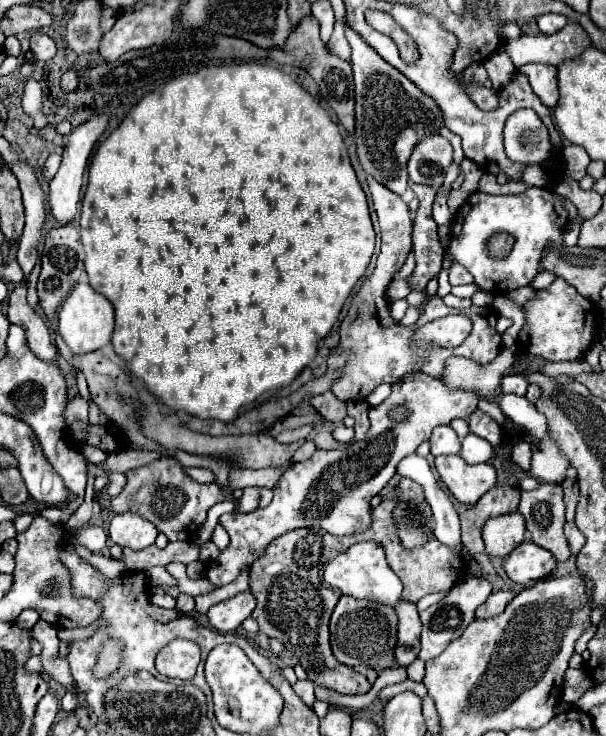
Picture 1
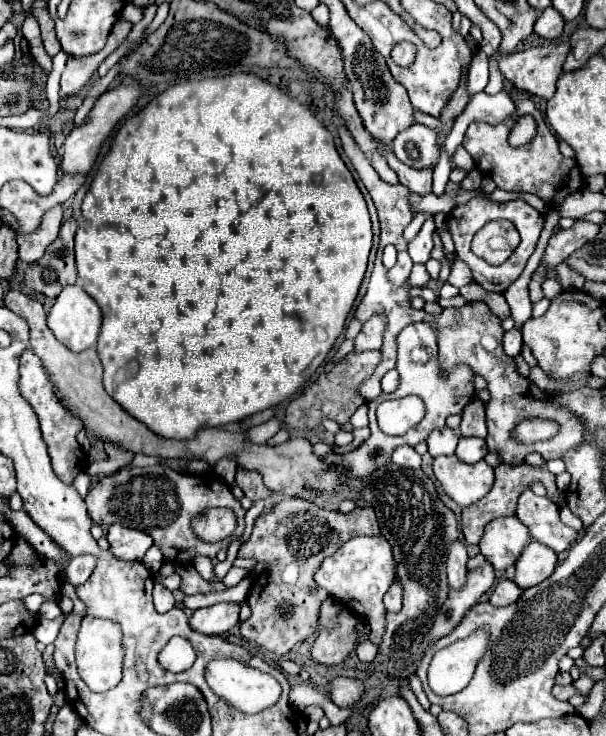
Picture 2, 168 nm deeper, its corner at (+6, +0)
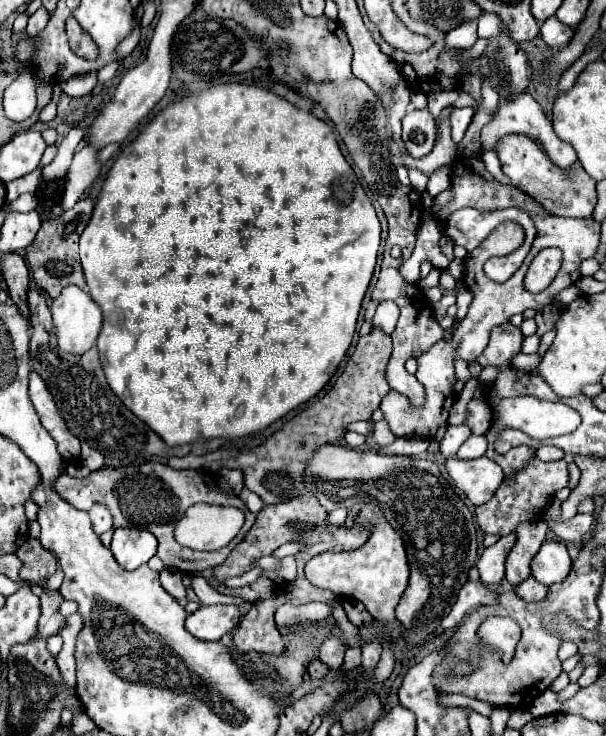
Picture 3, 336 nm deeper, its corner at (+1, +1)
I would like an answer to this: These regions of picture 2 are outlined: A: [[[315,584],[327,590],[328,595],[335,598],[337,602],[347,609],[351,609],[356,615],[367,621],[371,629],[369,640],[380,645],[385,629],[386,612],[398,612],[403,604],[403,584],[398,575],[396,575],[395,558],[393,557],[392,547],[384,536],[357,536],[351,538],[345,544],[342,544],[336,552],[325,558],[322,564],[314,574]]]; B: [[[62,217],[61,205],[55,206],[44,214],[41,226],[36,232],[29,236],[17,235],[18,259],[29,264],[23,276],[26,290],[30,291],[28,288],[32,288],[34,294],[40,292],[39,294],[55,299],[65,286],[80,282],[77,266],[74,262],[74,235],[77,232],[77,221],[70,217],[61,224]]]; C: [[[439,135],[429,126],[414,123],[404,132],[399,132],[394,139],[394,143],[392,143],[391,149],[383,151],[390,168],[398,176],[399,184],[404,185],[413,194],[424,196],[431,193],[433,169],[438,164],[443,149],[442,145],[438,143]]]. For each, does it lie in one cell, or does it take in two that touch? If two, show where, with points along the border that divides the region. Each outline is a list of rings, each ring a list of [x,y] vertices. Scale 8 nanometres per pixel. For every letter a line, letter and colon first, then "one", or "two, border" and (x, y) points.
A: two, border (395, 574), (382, 598), (383, 606), (387, 611)
B: two, border (61, 224), (56, 237), (45, 248), (43, 253), (29, 265)
C: two, border (391, 149), (401, 161), (413, 168), (432, 169)

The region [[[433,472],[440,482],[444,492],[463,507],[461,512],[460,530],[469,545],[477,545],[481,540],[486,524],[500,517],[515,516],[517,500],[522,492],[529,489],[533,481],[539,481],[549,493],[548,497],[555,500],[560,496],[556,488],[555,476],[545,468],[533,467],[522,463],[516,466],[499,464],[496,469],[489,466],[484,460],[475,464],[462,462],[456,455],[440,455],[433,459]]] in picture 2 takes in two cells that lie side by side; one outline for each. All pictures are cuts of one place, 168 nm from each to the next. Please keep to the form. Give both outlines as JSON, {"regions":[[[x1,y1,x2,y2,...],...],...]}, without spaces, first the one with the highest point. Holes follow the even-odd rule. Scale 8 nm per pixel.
{"regions":[[[440,455,433,461,435,478,444,488,443,491,460,507,475,504,494,485,494,468,484,460,467,464,456,455]],[[522,463,516,466,510,466,507,464,499,464,495,473,495,482,490,492,486,496,482,497,481,500,475,502,468,507,463,507,461,512,461,525,460,530,463,532,464,539,469,545,477,545,481,540,481,536,484,532,486,524,490,523,491,520,500,517,515,516,517,510,517,500,522,492,529,489,529,485,533,481,539,481,544,485,546,491,549,493,548,497,551,500,555,500,560,496,558,488,556,488,555,476,549,470,545,468,533,467,529,464]]]}

